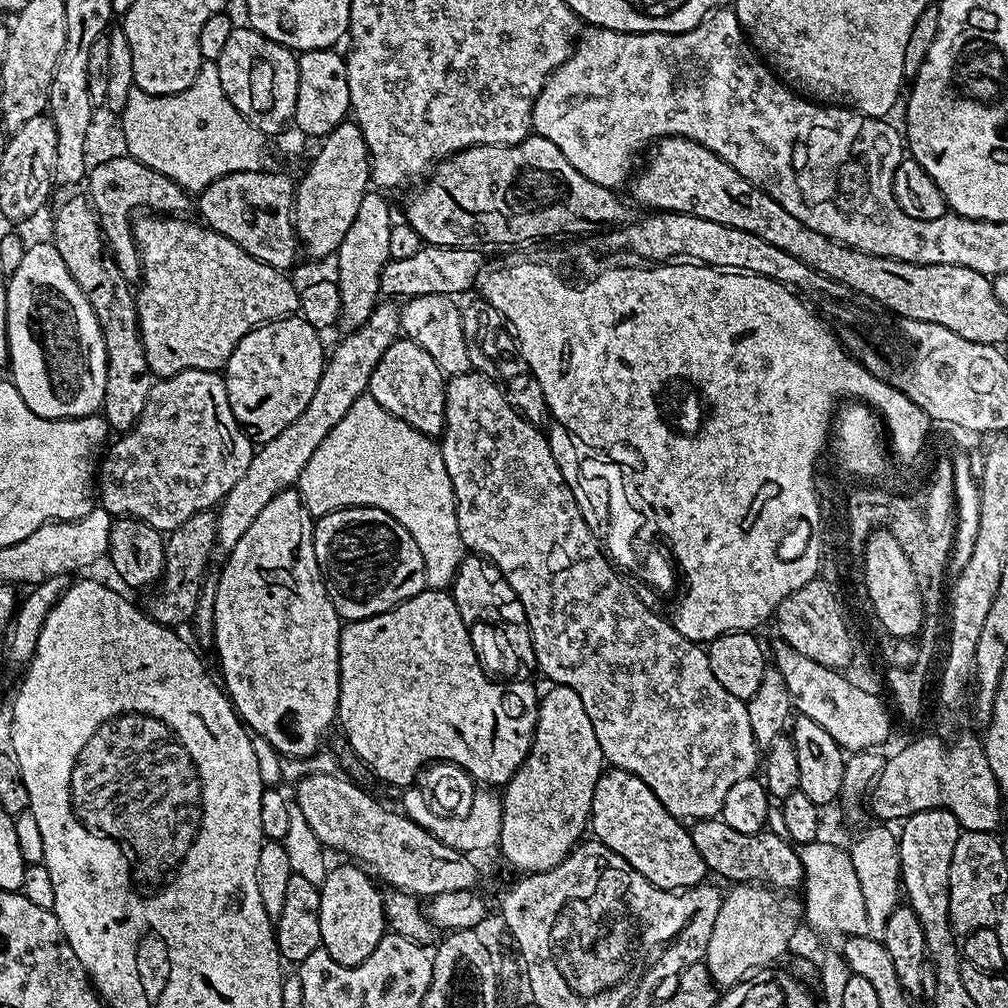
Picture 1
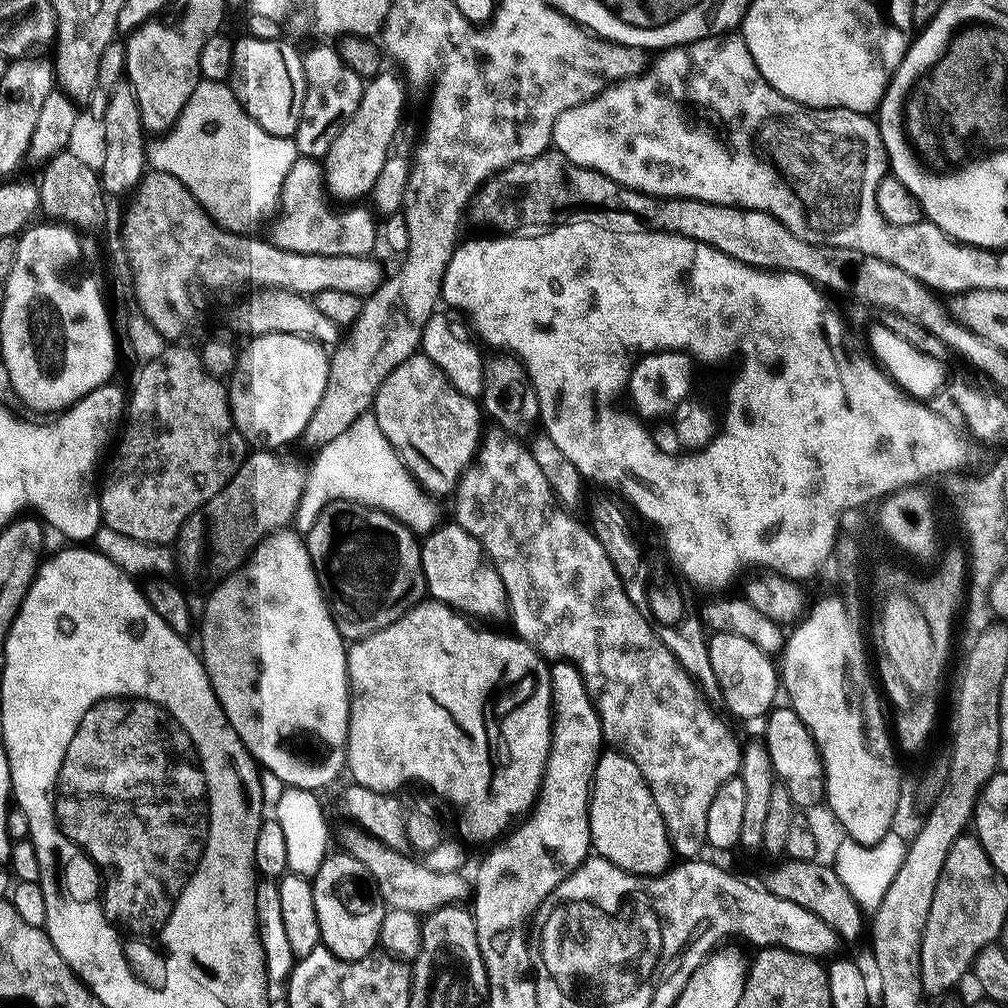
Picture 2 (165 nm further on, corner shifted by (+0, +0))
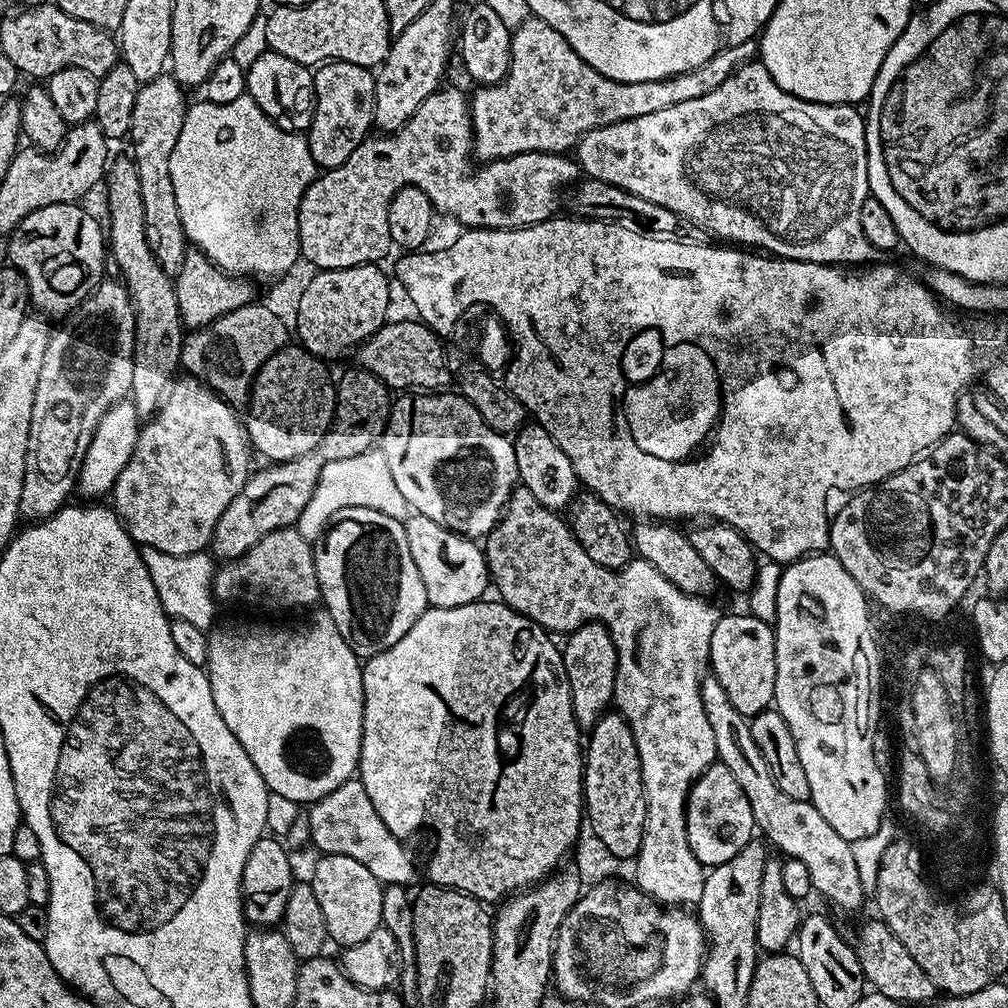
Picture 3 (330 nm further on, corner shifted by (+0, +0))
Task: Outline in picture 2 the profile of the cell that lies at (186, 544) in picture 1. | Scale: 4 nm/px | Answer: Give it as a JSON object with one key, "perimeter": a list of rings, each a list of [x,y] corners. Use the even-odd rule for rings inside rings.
{"perimeter":[[[256,450],[245,455],[228,485],[206,501],[182,526],[174,541],[178,572],[196,584],[215,585],[236,572],[264,537],[293,523],[308,473],[292,456],[272,450]]]}

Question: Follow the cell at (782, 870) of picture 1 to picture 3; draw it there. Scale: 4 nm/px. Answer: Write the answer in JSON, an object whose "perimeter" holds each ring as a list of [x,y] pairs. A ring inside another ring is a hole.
{"perimeter":[[[873,918],[866,921],[860,928],[860,937],[854,940],[854,947],[856,957],[859,958],[864,971],[865,981],[871,987],[873,984],[876,987],[873,989],[879,995],[894,998],[906,1006],[924,1004],[927,1000],[932,1002],[937,999],[936,983],[928,977],[926,970],[922,970],[922,966],[918,966],[918,962],[914,962],[910,950],[906,950],[906,946],[898,942],[898,938],[885,926],[883,920]]]}

